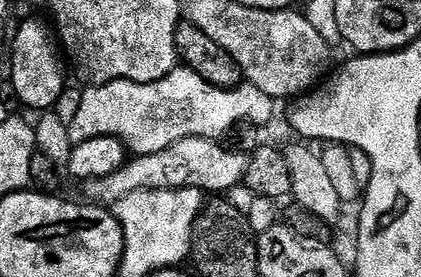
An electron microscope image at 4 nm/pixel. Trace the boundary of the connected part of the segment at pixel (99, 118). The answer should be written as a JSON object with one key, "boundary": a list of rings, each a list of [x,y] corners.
{"boundary":[[[184,66],[174,68],[171,74],[150,84],[112,80],[89,87],[93,88],[82,94],[77,113],[68,121],[74,145],[91,138],[114,136],[139,156],[159,154],[159,150],[167,150],[175,142],[192,136],[228,137],[242,121],[265,126],[272,122],[275,108],[275,101],[263,94],[263,90],[252,86],[238,86],[232,90],[216,88]]]}

